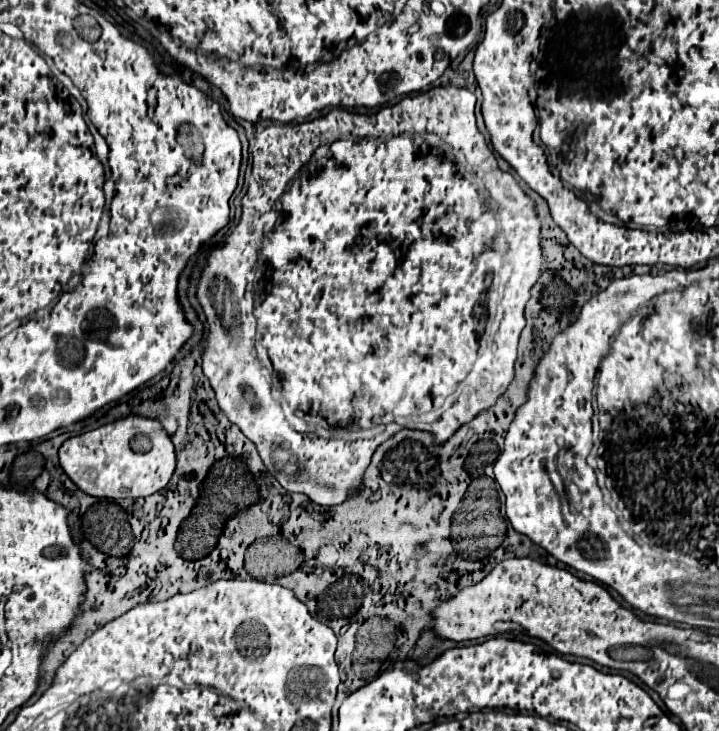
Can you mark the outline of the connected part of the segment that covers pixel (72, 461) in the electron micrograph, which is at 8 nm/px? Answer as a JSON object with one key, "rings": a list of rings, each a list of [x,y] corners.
{"rings":[[[126,416],[96,430],[68,438],[60,448],[60,466],[86,494],[98,498],[140,498],[160,492],[176,468],[174,444],[158,420]]]}

